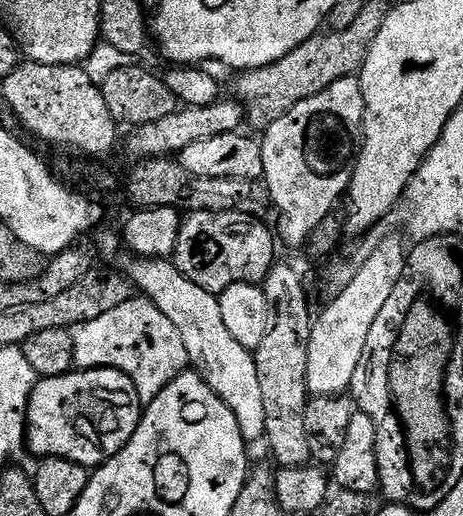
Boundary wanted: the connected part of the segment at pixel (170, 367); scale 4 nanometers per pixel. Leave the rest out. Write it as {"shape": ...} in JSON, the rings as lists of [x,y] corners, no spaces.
{"shape":[[[135,296],[128,304],[120,304],[112,312],[104,312],[91,322],[75,326],[74,364],[80,370],[119,370],[132,380],[138,393],[138,399],[144,404],[156,400],[160,392],[176,376],[190,366],[188,348],[176,332],[176,324],[160,312],[149,300]]]}

